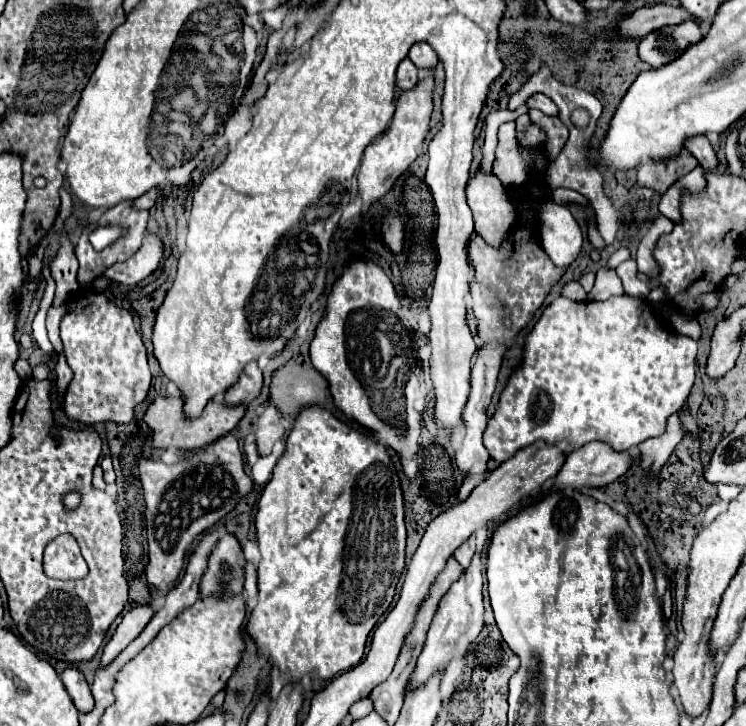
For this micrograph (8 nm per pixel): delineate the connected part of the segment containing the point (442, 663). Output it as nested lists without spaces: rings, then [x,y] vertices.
[[[475,553],[475,557],[471,559],[471,565],[463,571],[463,575],[451,585],[447,595],[441,599],[439,609],[437,609],[433,623],[431,623],[431,629],[427,633],[427,641],[423,645],[419,659],[417,659],[415,671],[409,679],[409,687],[407,687],[405,695],[409,695],[409,691],[415,691],[417,687],[423,687],[429,681],[429,677],[437,675],[439,671],[443,673],[453,659],[463,657],[465,651],[469,649],[469,645],[477,639],[477,635],[485,627],[485,621],[483,621],[483,613],[485,613],[483,573],[481,571],[483,571],[483,553]]]

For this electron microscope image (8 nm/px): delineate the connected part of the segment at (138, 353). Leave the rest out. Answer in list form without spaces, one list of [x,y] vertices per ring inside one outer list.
[[[89,287],[77,291],[77,295],[69,301],[69,311],[61,319],[61,341],[67,365],[73,371],[73,379],[65,393],[65,415],[71,421],[77,421],[83,427],[91,427],[97,423],[113,421],[117,425],[129,425],[133,419],[133,411],[137,403],[145,401],[147,389],[151,385],[151,373],[147,365],[145,343],[135,329],[133,315],[127,309],[115,307],[105,293],[97,293]]]

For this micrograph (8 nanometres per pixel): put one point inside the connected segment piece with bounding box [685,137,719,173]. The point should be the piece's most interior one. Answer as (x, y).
(701, 148)

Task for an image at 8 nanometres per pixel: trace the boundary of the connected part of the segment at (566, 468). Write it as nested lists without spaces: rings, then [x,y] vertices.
[[[589,443],[565,459],[557,475],[551,479],[551,487],[605,487],[619,479],[629,465],[631,459],[625,453],[609,451],[605,443]]]

